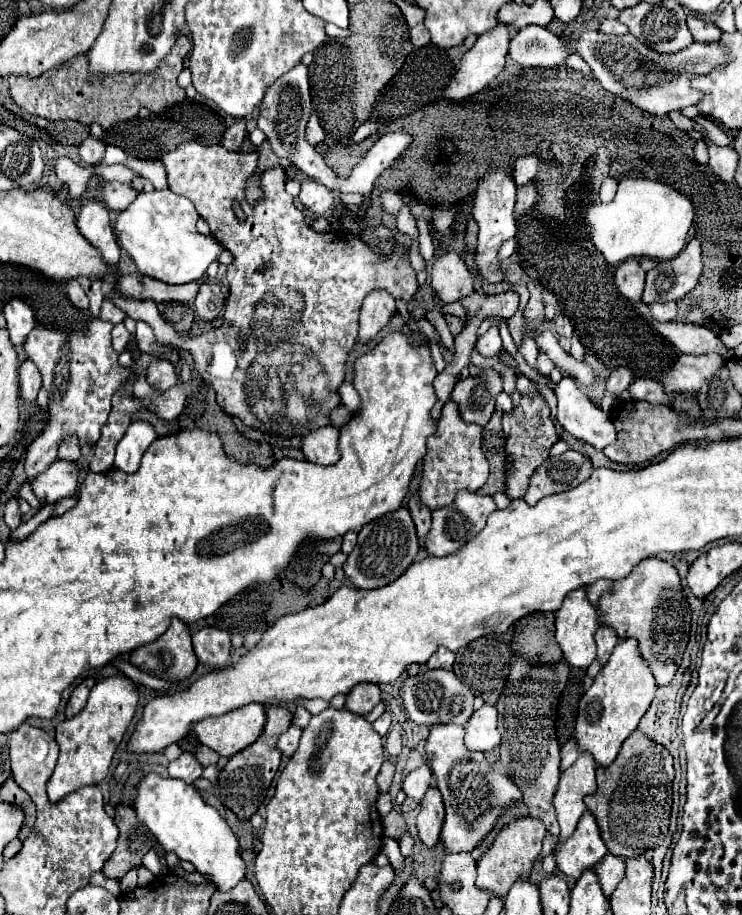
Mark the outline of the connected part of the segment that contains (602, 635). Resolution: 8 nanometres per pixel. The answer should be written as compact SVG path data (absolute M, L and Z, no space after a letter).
M598 627L598 631L596 631L594 639L596 639L596 649L598 649L596 659L600 661L600 665L604 665L604 663L608 661L610 653L612 653L614 645L618 643L618 637L616 637L614 629L608 629L608 627Z

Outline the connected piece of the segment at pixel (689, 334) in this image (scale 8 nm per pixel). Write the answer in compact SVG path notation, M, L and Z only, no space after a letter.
M634 303L634 307L652 323L652 327L664 335L672 345L678 347L682 353L692 353L700 355L704 351L724 351L724 343L716 333L712 333L708 327L702 325L690 325L690 323L680 323L680 321L670 321L670 323L656 323L650 315L648 305L644 303Z

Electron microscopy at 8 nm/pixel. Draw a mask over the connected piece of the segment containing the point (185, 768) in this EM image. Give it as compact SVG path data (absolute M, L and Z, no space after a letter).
M182 753L178 759L170 761L168 775L174 779L182 779L182 781L192 785L202 775L202 765L194 759L192 753Z

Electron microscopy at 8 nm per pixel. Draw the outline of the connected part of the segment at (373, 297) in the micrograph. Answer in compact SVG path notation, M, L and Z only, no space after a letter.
M384 291L368 293L360 311L358 343L362 345L370 343L390 323L394 313L396 313L396 303L388 293Z

